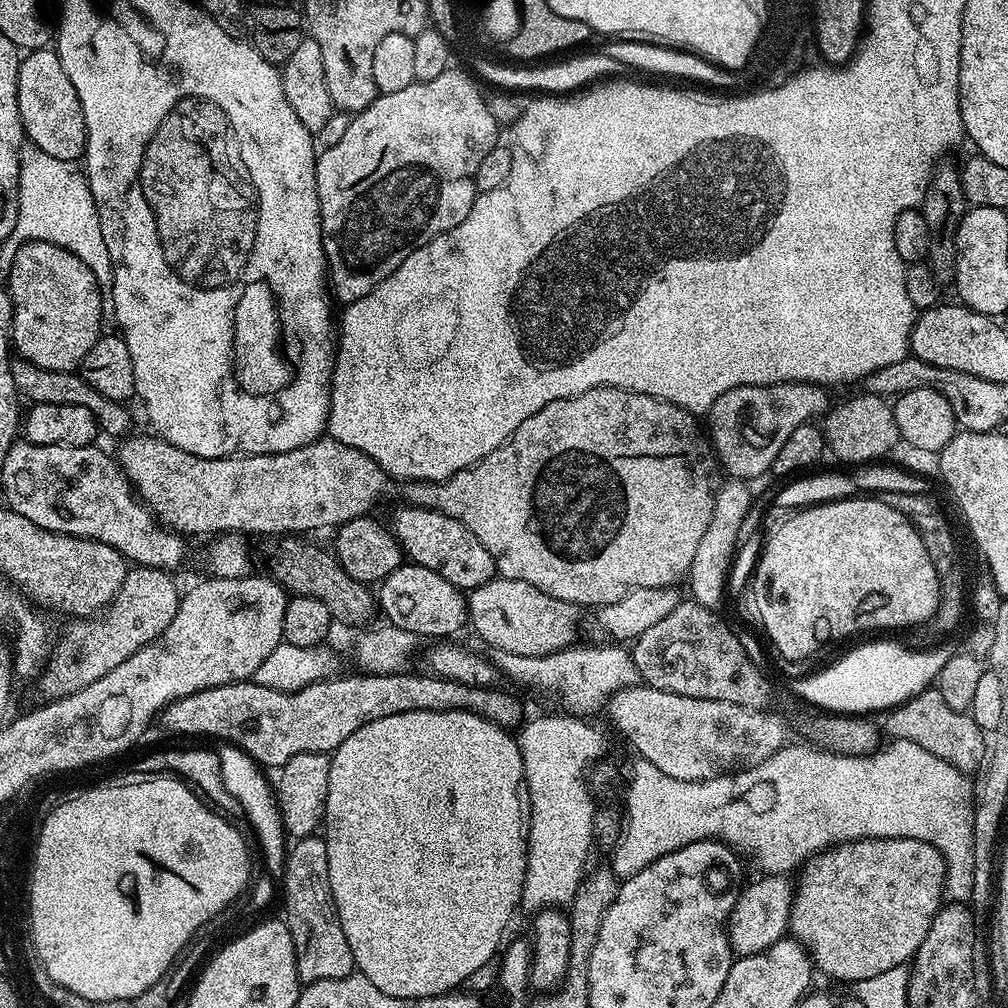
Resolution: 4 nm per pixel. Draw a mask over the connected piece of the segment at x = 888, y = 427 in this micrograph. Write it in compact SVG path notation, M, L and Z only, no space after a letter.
M863 395L852 396L849 400L842 401L837 408L835 405L822 420L827 451L833 452L842 463L852 464L851 466L868 466L883 461L884 455L894 451L896 444L901 443L892 404L883 396Z

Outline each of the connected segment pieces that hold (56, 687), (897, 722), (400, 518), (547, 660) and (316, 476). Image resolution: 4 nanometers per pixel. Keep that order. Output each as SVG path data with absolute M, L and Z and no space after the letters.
M129 567L118 594L103 614L77 619L57 640L55 637L54 651L38 676L44 698L69 696L90 686L90 682L98 682L98 678L114 670L118 662L126 662L130 654L160 636L166 626L174 622L182 595L168 576L171 575L163 568Z
M929 686L916 696L912 696L903 704L883 713L882 732L892 740L909 740L922 750L930 750L934 758L942 758L942 762L950 762L959 772L972 774L986 760L986 734L972 721L971 715L950 710L946 706L946 698L942 698L940 689Z
M403 507L393 514L390 531L399 542L401 553L411 563L426 566L426 570L434 570L434 574L442 574L446 582L461 590L482 586L497 575L490 550L486 550L486 546L482 546L482 542L478 542L478 538L474 538L474 534L470 534L462 522L438 510Z
M604 642L599 646L592 646L596 648L576 648L577 646L569 646L563 648L562 650L558 650L554 654L546 654L545 656L531 656L530 654L510 654L509 652L499 653L498 656L498 668L501 673L504 672L509 676L512 680L517 680L520 684L529 684L532 688L545 688L548 692L554 692L558 699L561 700L562 703L565 704L567 711L571 713L571 715L578 716L581 718L591 717L591 712L596 712L605 707L608 703L608 699L613 696L618 690L626 690L627 688L633 688L635 684L641 683L640 675L638 674L638 666L634 666L634 658L632 657L631 651L627 647L621 646L616 642Z
M155 434L147 435L129 435L123 441L125 444L118 455L120 469L136 489L136 495L152 509L156 519L188 538L204 536L207 532L280 538L285 534L308 534L304 532L312 532L315 528L332 530L354 518L369 515L383 496L390 495L398 487L397 481L366 454L331 438L321 438L298 450L286 450L273 456L237 454L198 458L194 454L186 454L186 450L178 450L178 446Z

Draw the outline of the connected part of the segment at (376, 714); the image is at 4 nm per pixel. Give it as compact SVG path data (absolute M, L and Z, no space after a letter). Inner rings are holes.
M412 671L337 675L314 682L297 692L270 690L270 686L255 682L227 684L174 701L163 709L162 721L170 731L180 736L213 736L217 742L236 745L265 769L279 770L294 758L294 754L335 752L346 738L350 738L350 734L354 734L354 730L366 726L366 722L390 718L390 714L460 708L464 712L485 716L490 722L509 730L515 729L525 719L523 706L510 693L498 692L497 687L474 687L431 674L419 676Z

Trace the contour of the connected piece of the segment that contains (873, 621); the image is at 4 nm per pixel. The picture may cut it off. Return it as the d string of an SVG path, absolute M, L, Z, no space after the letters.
M861 494L858 496L851 497L846 500L832 500L829 504L813 504L810 508L801 508L793 511L792 516L789 520L784 520L776 529L772 532L772 537L764 544L764 553L760 556L760 565L756 568L756 593L754 593L754 599L756 604L759 606L762 616L758 621L759 627L764 627L766 631L772 632L772 644L785 656L788 660L804 660L811 652L816 652L820 647L823 646L824 640L840 640L843 636L852 636L855 632L872 632L875 628L912 628L915 629L917 626L921 626L927 620L931 619L935 614L935 608L939 604L939 578L935 572L934 563L930 562L930 557L926 554L926 546L922 544L922 538L919 537L919 532L915 525L911 523L906 517L891 509L890 506L886 506L885 502L882 502L878 498L869 498L867 495Z

